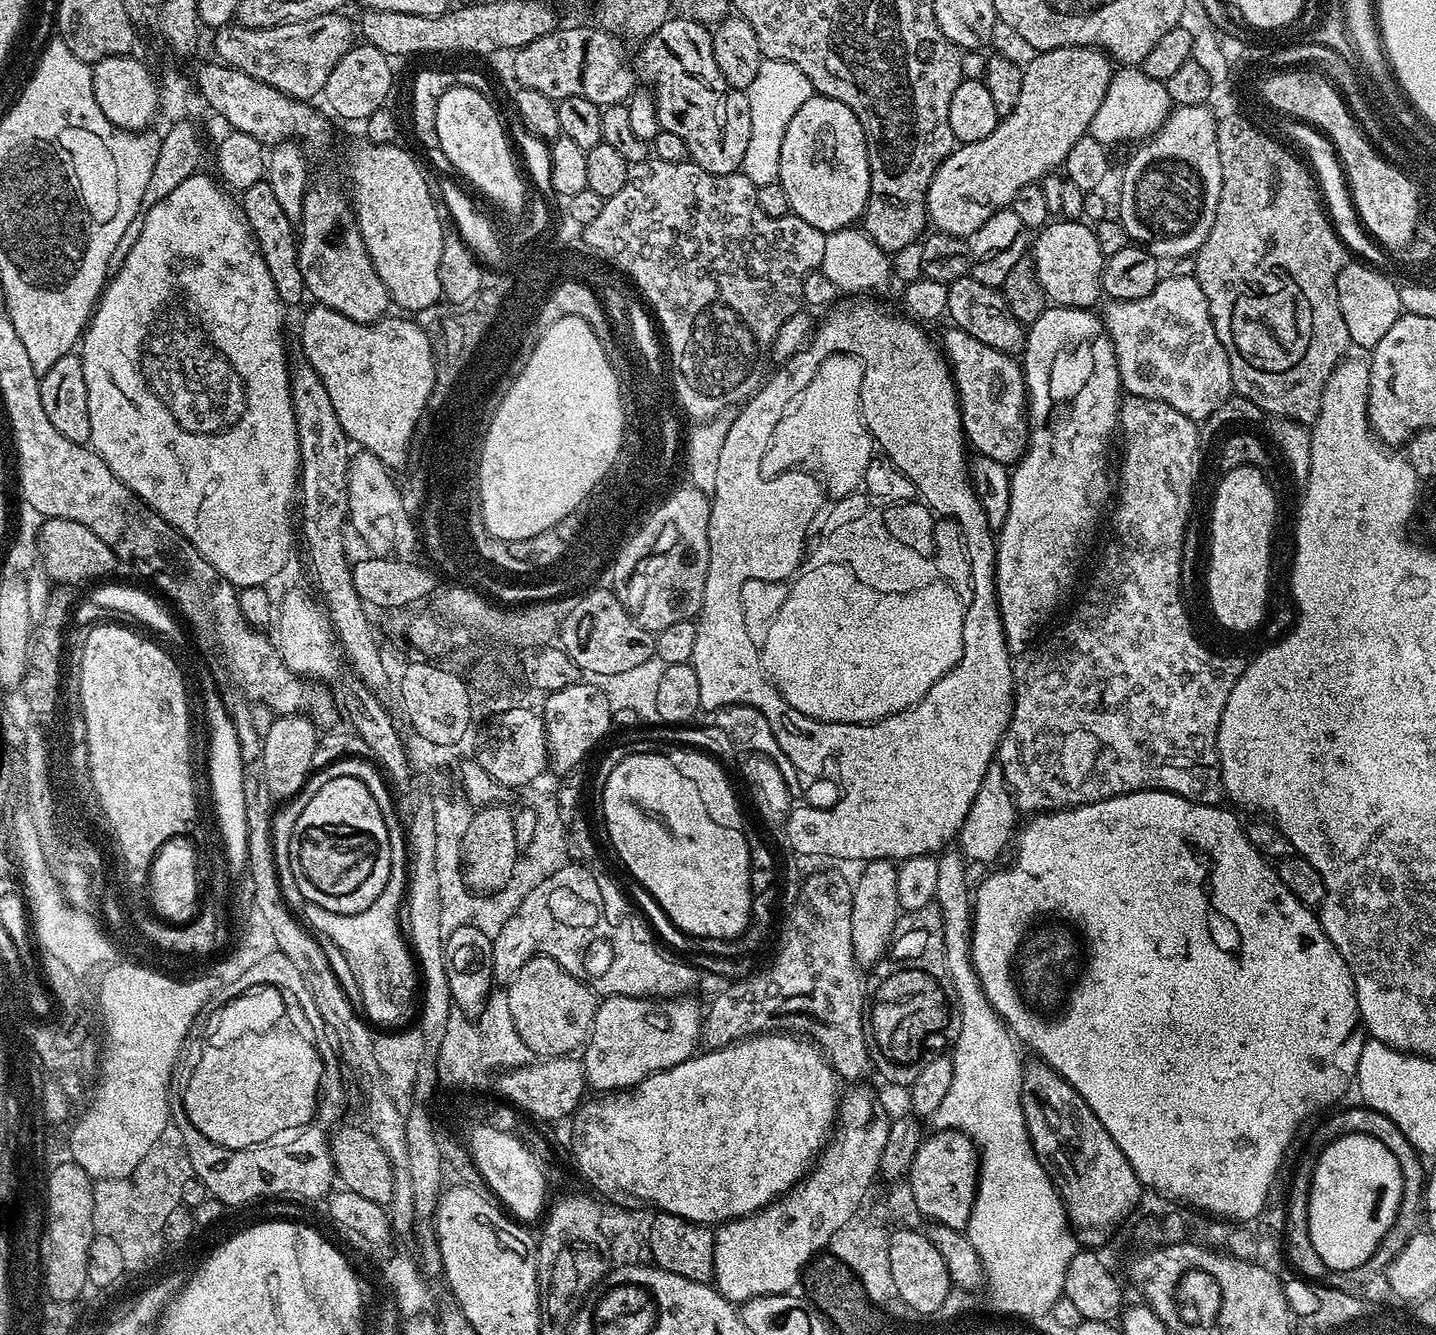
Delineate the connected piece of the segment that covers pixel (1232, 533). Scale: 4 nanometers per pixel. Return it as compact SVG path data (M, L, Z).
M1238 466L1221 475L1220 485L1217 486L1216 493L1212 496L1212 529L1208 532L1208 604L1212 607L1217 622L1232 632L1248 632L1251 628L1259 629L1263 625L1270 607L1268 571L1272 568L1272 531L1276 528L1276 492L1264 475L1266 475L1265 469L1254 466Z

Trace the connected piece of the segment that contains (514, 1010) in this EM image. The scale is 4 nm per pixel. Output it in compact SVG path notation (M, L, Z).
M534 956L530 962L526 962L526 966L522 966L522 970L518 970L518 974L507 985L506 995L510 1018L514 1018L520 1041L537 1057L567 1056L575 1053L589 1039L596 1017L598 997L582 981L562 970L562 966L558 966L558 962L554 962L549 956Z

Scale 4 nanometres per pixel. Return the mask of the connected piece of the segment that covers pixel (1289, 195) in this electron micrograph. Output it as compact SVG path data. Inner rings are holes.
M1235 114L1232 116L1223 117L1216 125L1216 133L1218 134L1218 159L1222 161L1222 198L1218 202L1218 214L1214 218L1214 226L1210 230L1210 234L1206 238L1206 242L1202 242L1202 246L1195 254L1196 270L1195 277L1198 282L1198 286L1202 286L1202 294L1206 294L1206 302L1210 306L1210 318L1214 322L1214 330L1218 334L1218 342L1222 342L1222 346L1226 350L1226 358L1230 358L1230 374L1232 375L1232 386L1237 396L1244 396L1250 402L1254 402L1254 406L1258 406L1261 413L1267 414L1272 418L1283 418L1285 420L1296 420L1299 424L1305 426L1311 426L1316 422L1316 416L1320 413L1320 403L1322 402L1322 394L1324 393L1324 387L1326 382L1330 378L1330 374L1336 368L1337 364L1341 360L1345 359L1349 355L1348 348L1352 344L1350 334L1346 330L1346 318L1342 318L1342 310L1338 306L1338 274L1342 274L1342 270L1350 263L1350 251L1340 240L1339 234L1336 233L1334 225L1332 225L1332 219L1328 215L1325 207L1325 203L1321 197L1321 191L1317 185L1317 179L1310 171L1309 165L1305 163L1299 156L1295 156L1292 152L1287 152L1278 141L1272 137L1267 131L1261 131L1257 125L1251 123L1248 118L1243 115Z

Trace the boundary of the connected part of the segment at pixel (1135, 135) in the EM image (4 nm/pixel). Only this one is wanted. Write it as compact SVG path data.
M1136 66L1117 67L1106 90L1106 98L1102 98L1102 106L1098 106L1098 114L1094 114L1092 119L1090 135L1109 146L1120 144L1123 140L1143 142L1163 126L1173 107L1164 81L1150 78Z

